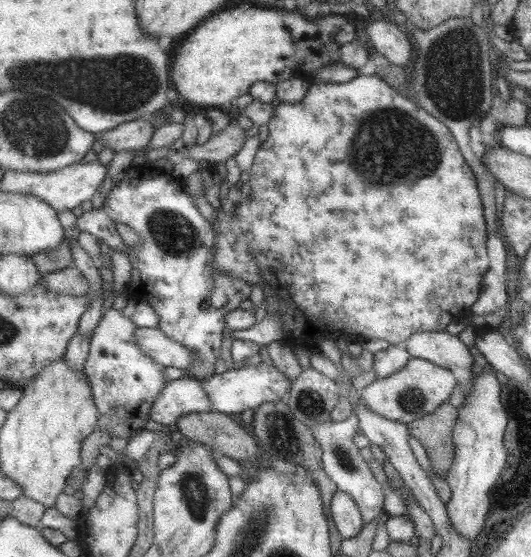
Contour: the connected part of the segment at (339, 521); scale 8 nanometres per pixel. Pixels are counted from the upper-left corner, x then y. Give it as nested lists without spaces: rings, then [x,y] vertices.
[[[336,491],[330,501],[330,517],[340,537],[345,540],[360,533],[363,523],[352,497],[344,491]]]

